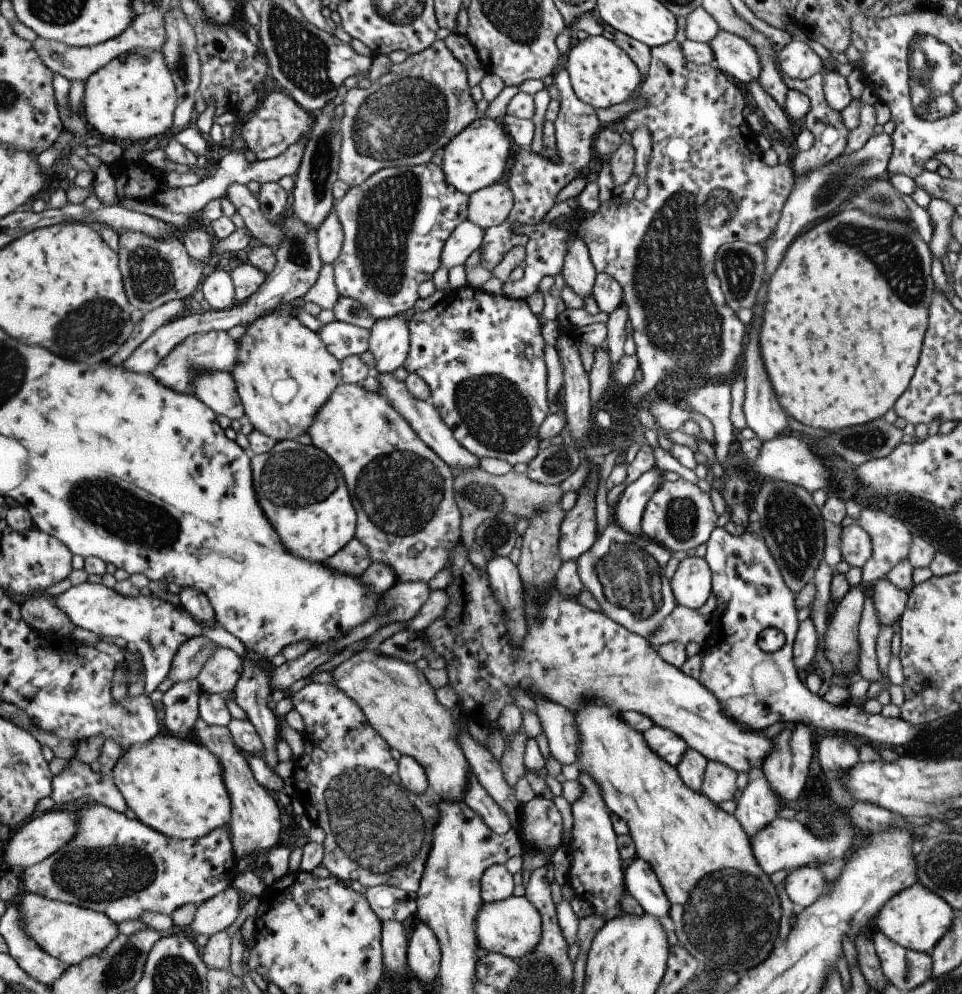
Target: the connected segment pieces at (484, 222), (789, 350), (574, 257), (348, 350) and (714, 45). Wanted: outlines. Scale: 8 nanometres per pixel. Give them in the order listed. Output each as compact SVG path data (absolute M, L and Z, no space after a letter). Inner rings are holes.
M503 180L468 195L466 219L480 229L501 224L512 207L512 194Z
M846 204L840 210L828 216L807 232L799 234L786 248L785 254L771 275L766 292L760 333L759 350L765 372L769 377L773 392L787 416L791 416L809 428L837 430L862 425L883 417L892 408L893 403L903 394L913 376L922 340L928 322L928 308L934 291L929 275L931 253L928 246L918 235L912 222L891 221L870 214Z
M580 239L573 240L568 245L560 273L564 284L581 299L591 296L596 272L590 261L587 247Z
M332 321L321 325L316 332L325 344L325 348L338 361L346 356L359 355L368 349L370 330L347 324L341 321Z
M718 30L707 43L717 69L737 82L757 79L760 71L754 48L737 35Z

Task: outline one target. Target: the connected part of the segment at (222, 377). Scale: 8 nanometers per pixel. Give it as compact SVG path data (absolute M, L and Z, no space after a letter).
M227 371L197 373L192 378L192 394L216 415L223 414L229 420L238 420L244 415L239 392Z

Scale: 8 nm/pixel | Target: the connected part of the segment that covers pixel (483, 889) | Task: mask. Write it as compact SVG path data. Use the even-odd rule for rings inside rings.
M504 864L488 866L480 876L480 897L483 903L504 900L511 896L514 880Z

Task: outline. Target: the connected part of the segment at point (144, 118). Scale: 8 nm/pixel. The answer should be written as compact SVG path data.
M134 48L86 80L84 118L101 139L141 142L165 134L174 124L178 105L176 81L162 52Z

